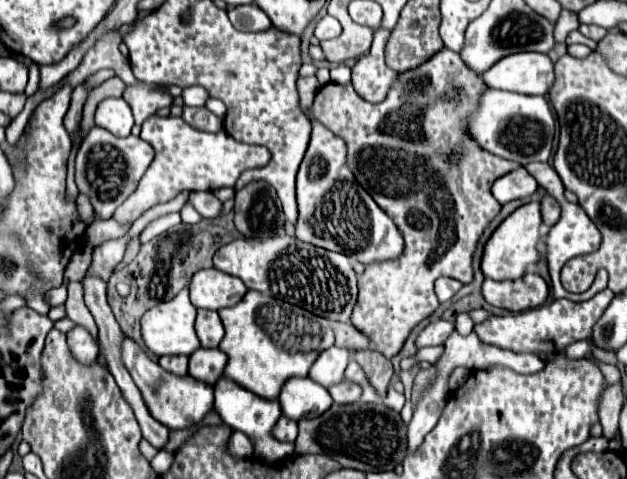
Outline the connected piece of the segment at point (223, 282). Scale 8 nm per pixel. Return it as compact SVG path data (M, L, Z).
M218 268L198 270L190 280L190 300L196 308L220 310L234 306L246 292L248 288L240 278L220 272Z

